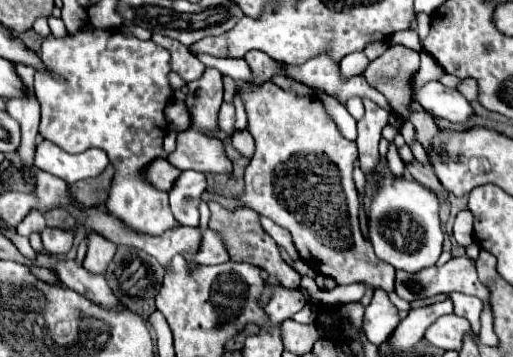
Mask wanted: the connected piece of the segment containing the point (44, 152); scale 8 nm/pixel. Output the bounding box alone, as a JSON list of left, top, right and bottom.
[32,140,108,184]

